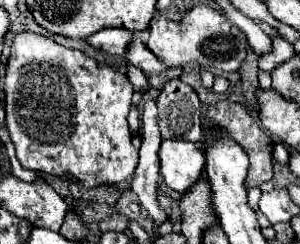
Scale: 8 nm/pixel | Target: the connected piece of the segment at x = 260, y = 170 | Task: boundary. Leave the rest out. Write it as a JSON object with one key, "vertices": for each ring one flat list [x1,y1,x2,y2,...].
{"vertices":[[230,100,210,104,206,110,206,120,210,120,210,124,214,124,214,128,226,128,226,132,230,132,230,136,234,136,234,140,238,140,238,144,242,144,244,152,248,154,250,168,248,168,248,176,246,176,246,188,260,186,260,184,272,179,274,174,272,164,274,144,270,140,270,136,254,122,250,112,242,104,236,104]]}

